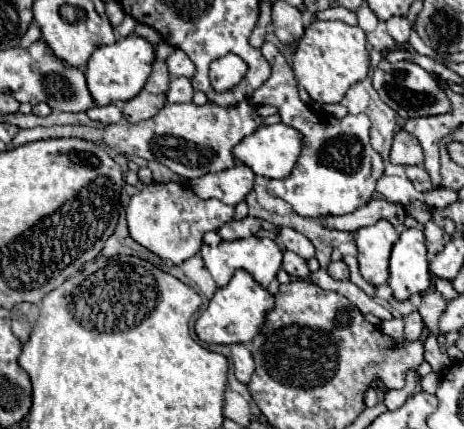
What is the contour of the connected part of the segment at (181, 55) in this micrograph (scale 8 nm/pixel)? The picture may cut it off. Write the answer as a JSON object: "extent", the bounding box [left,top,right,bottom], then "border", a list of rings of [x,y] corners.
{"extent":[166,49,196,79],"border":[[[180,49],[172,51],[172,55],[166,59],[166,65],[168,65],[168,71],[170,71],[172,77],[182,77],[184,75],[184,77],[190,79],[196,73],[196,67],[190,61],[190,57]]]}

